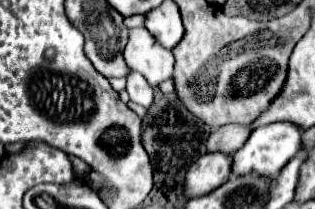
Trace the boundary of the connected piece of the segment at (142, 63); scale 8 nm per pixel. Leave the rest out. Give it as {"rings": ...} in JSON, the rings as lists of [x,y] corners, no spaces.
{"rings":[[[132,28],[128,32],[128,44],[124,48],[124,60],[130,70],[140,72],[152,88],[172,78],[174,56],[162,48],[146,28]]]}

